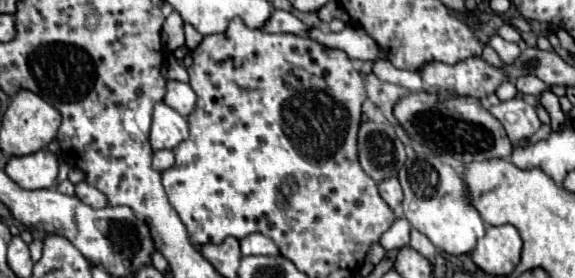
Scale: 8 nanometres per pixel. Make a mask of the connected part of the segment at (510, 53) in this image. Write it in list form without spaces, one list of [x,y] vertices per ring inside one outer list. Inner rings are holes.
[[[498,35],[492,37],[488,43],[496,49],[496,53],[500,55],[502,61],[504,61],[504,59],[516,59],[516,57],[520,55],[520,49],[518,49],[516,43],[508,43],[508,41],[504,41],[504,39],[498,37]]]

